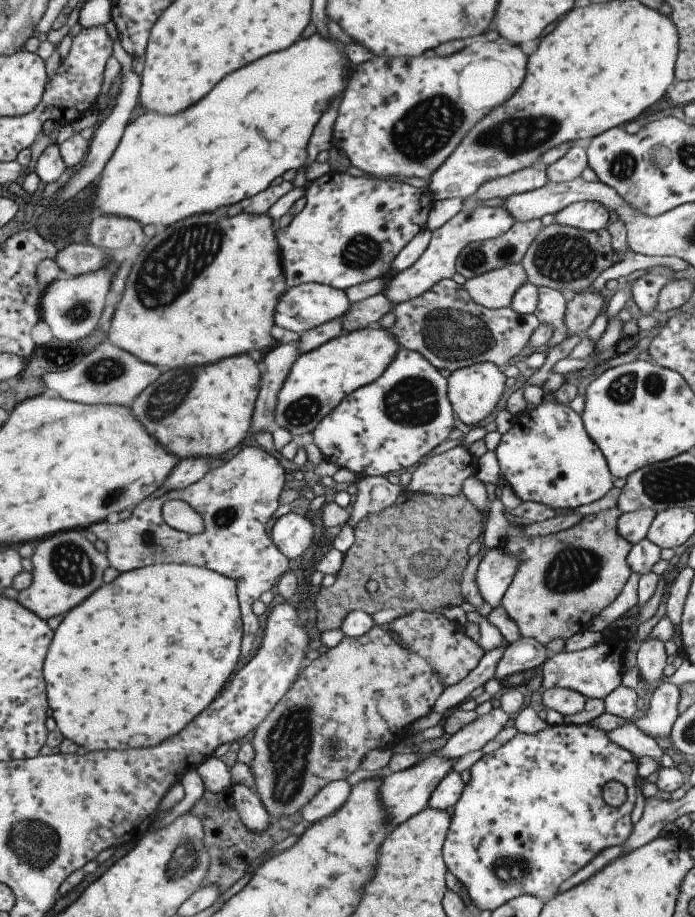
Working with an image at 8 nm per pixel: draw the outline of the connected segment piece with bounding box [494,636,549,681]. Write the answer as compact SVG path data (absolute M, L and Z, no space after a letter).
M520 636L516 641L508 643L503 650L503 654L496 664L494 678L498 681L505 676L537 668L548 655L547 648L540 642Z

